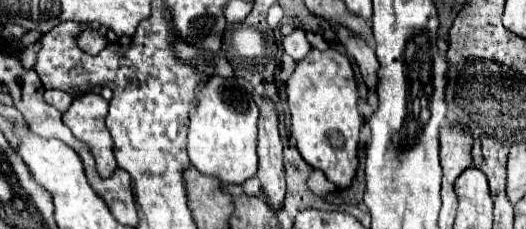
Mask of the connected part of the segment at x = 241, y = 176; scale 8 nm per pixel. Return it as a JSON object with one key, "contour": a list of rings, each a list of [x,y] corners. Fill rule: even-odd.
{"contour":[[[213,75],[207,79],[205,85],[201,85],[195,107],[191,107],[191,123],[189,123],[189,141],[187,141],[187,153],[193,163],[193,167],[209,177],[217,177],[221,183],[233,183],[241,185],[243,181],[251,179],[257,173],[257,121],[259,121],[259,109],[253,101],[253,95],[239,85],[235,77],[217,77]]]}

